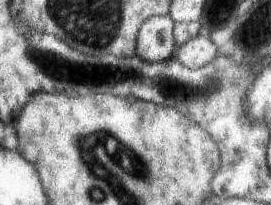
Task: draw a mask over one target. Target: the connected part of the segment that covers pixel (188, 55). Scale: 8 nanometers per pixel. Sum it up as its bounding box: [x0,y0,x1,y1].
[176,34,217,69]

